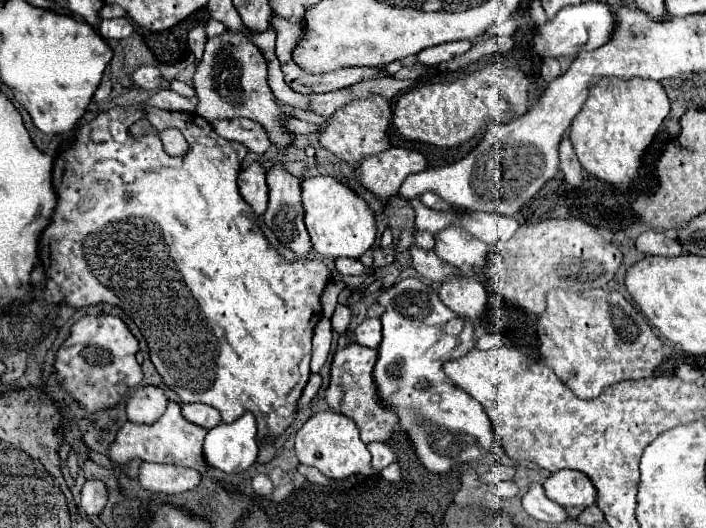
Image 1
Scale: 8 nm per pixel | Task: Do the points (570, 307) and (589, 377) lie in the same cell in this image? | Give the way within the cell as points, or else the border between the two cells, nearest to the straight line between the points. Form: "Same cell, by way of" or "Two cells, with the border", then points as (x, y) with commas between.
Same cell, by way of (580, 342)

